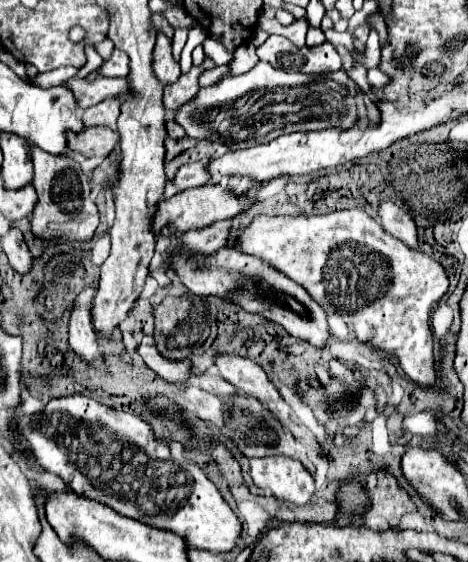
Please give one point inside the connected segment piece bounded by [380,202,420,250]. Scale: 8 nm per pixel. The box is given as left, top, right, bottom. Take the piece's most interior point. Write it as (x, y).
(394, 220)

